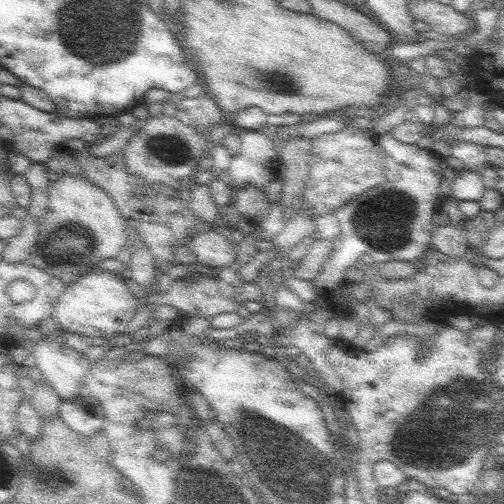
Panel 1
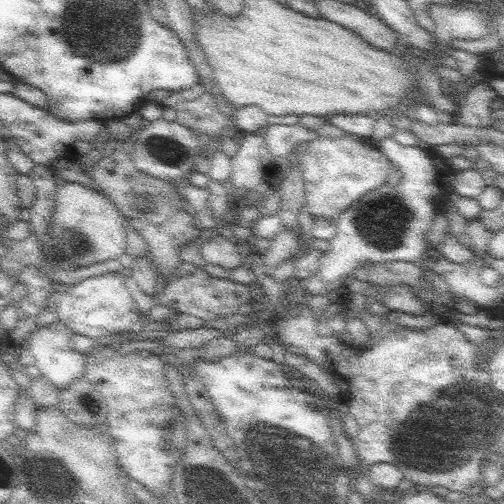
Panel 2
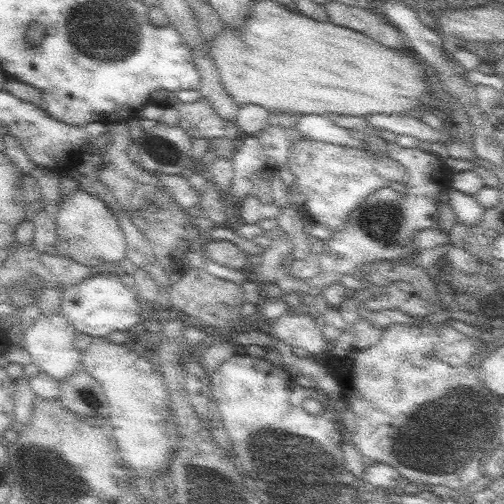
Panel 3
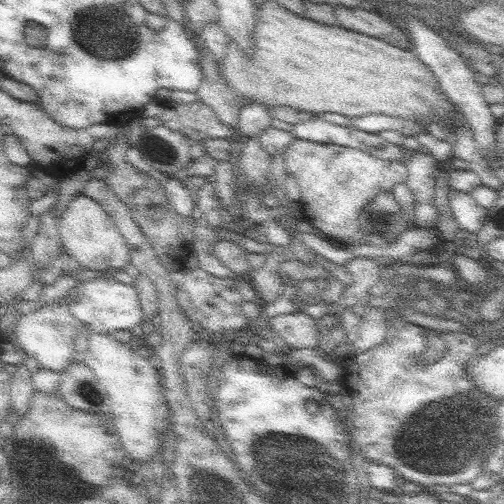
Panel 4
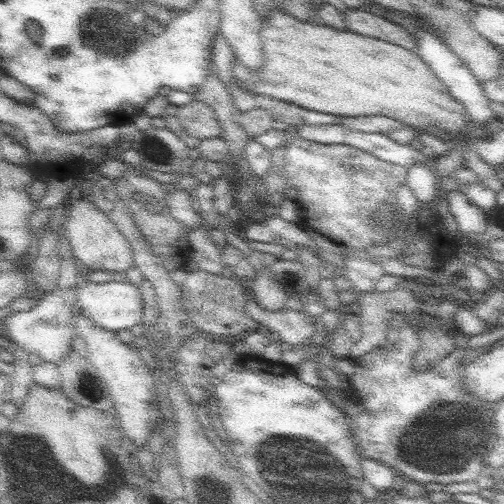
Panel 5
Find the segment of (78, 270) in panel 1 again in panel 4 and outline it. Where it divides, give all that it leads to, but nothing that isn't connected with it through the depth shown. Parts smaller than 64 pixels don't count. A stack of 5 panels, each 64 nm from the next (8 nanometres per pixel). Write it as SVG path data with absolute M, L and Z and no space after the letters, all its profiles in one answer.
M77 194L65 210L59 212L59 236L61 236L61 250L67 252L81 268L93 272L119 272L131 270L129 268L129 248L125 238L121 236L115 222L109 218L105 208L91 198Z

